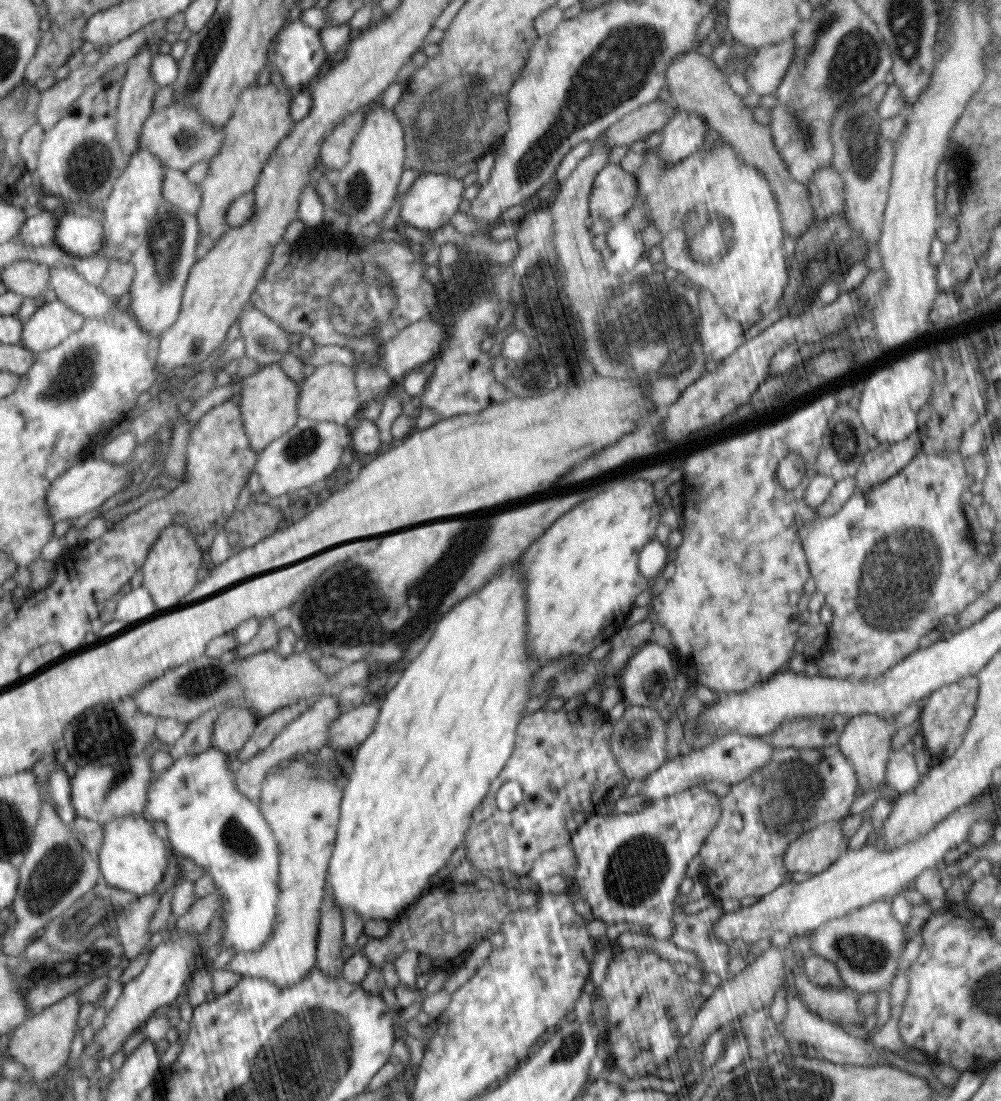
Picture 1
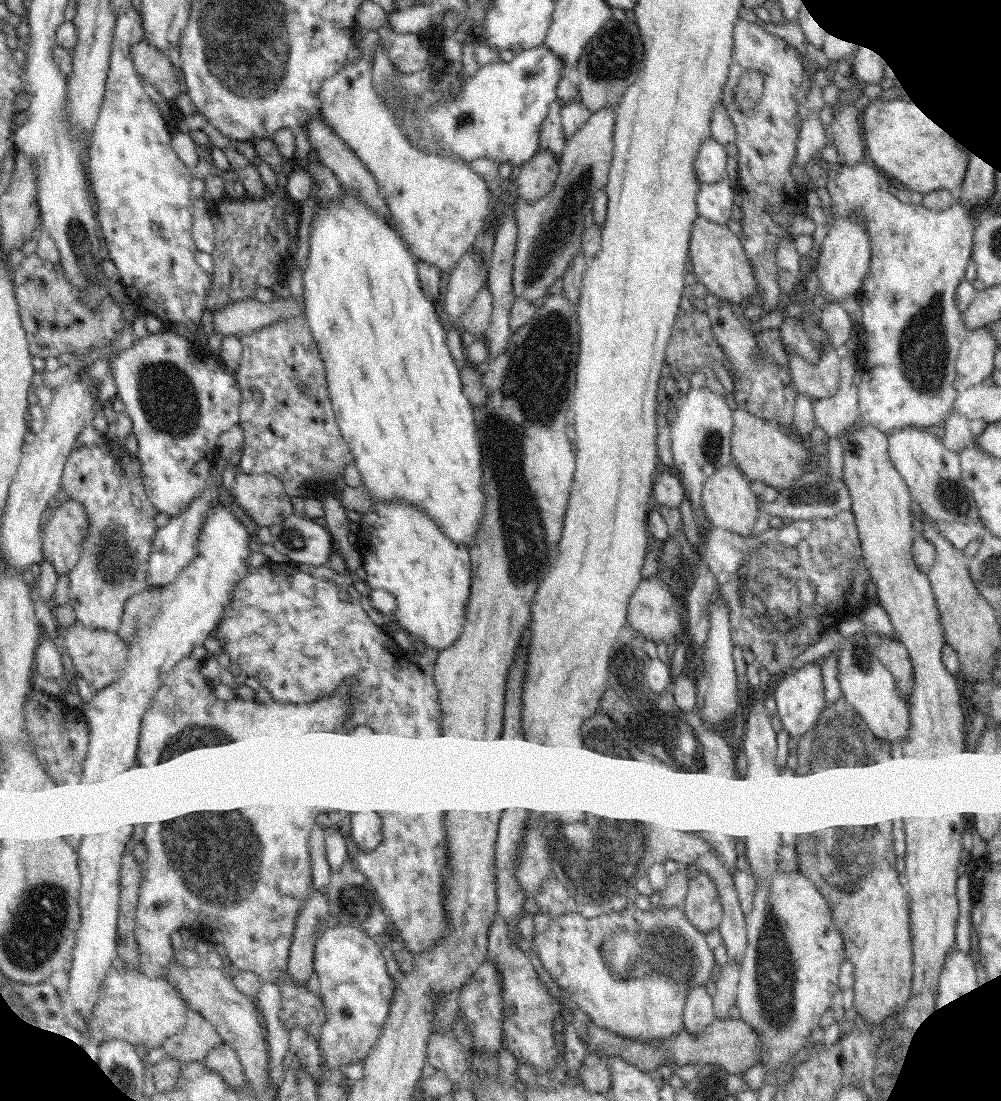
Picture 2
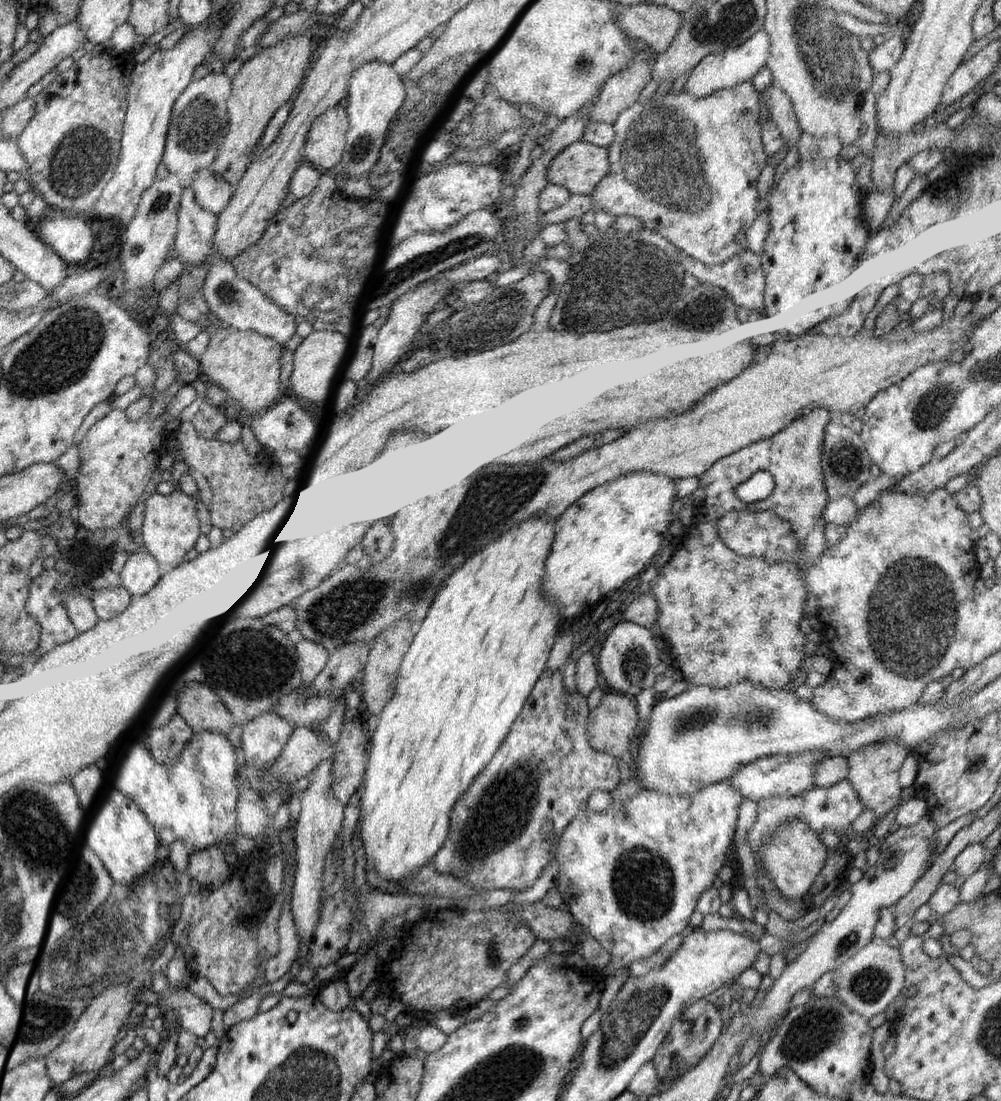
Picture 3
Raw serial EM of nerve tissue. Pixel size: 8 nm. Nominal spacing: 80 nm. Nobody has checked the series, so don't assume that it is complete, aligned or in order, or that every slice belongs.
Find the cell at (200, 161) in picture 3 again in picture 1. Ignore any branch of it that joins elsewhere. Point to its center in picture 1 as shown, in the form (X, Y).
(178, 137)

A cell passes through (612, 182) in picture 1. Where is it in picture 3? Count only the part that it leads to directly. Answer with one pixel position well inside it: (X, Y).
(578, 169)

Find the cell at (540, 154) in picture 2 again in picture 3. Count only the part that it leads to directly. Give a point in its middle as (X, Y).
(203, 708)

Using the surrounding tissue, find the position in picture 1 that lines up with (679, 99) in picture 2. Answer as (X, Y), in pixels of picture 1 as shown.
(85, 666)

